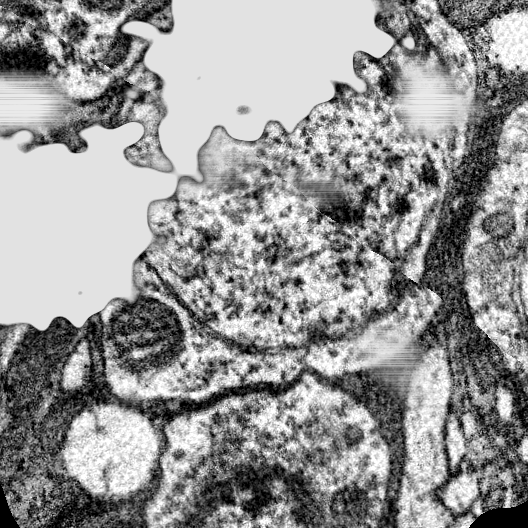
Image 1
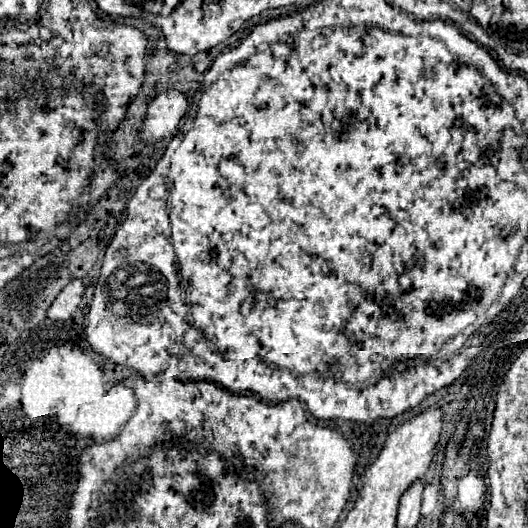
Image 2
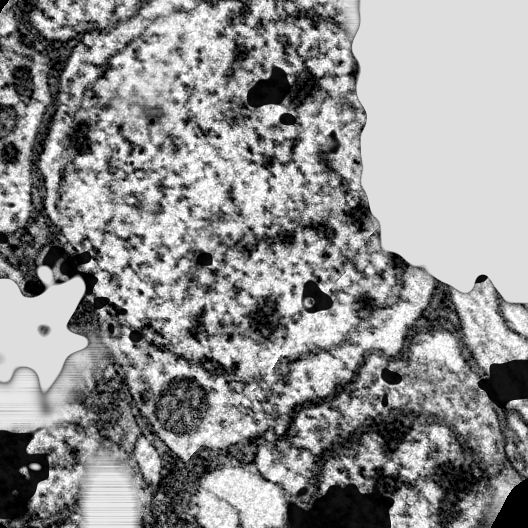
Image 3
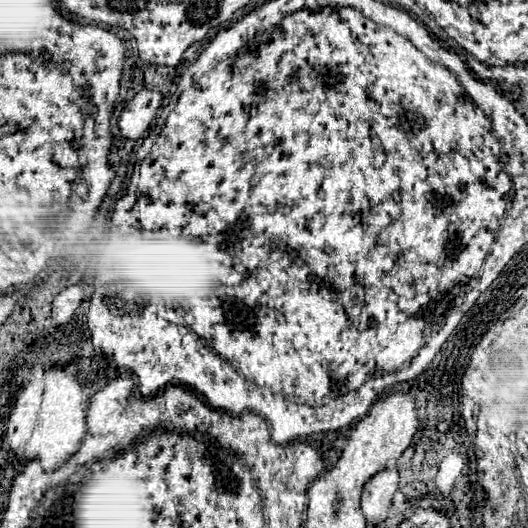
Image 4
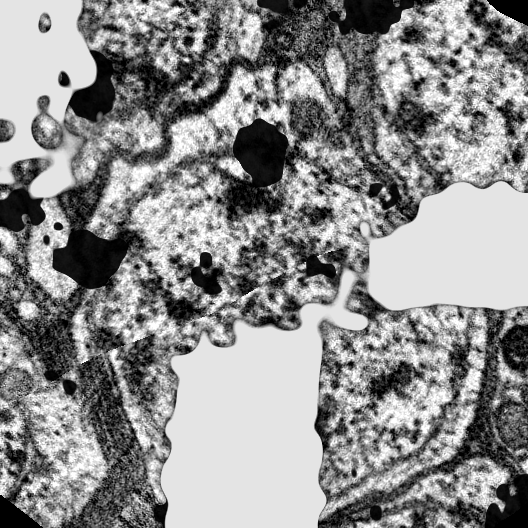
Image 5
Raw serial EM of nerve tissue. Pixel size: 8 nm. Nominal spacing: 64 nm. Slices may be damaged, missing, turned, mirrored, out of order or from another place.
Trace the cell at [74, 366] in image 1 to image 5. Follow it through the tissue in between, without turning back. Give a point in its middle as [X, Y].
[334, 65]

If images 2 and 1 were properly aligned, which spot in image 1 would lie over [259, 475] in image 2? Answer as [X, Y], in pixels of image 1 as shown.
[301, 462]

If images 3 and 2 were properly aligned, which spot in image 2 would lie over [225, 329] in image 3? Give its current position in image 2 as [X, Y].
[225, 278]

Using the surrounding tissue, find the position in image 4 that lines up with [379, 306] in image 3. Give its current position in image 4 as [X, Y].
[299, 398]

